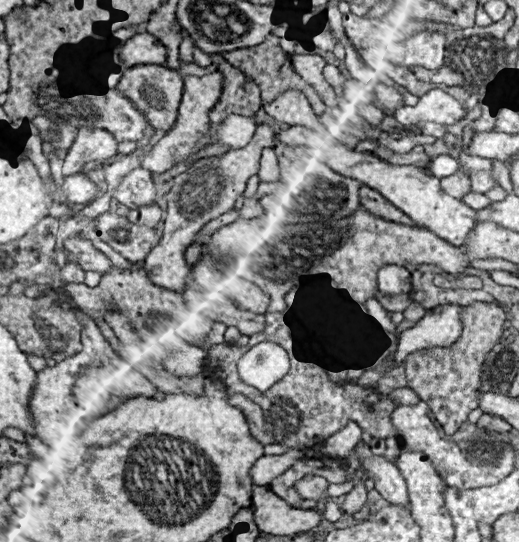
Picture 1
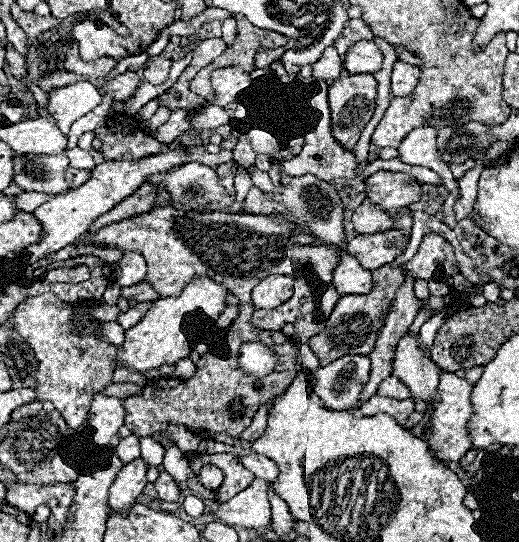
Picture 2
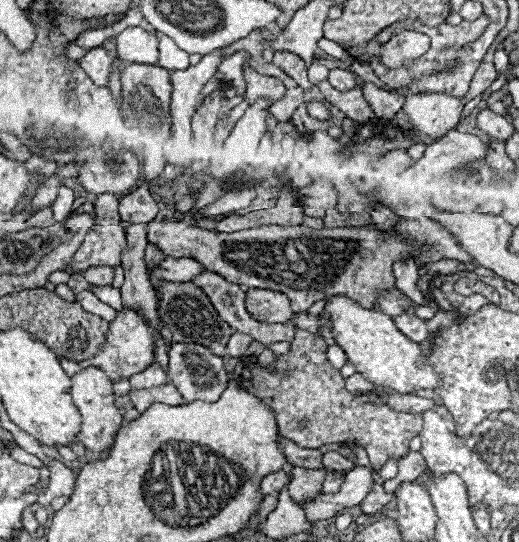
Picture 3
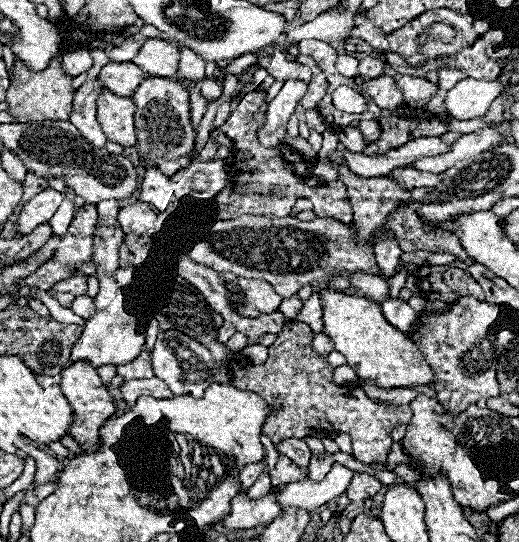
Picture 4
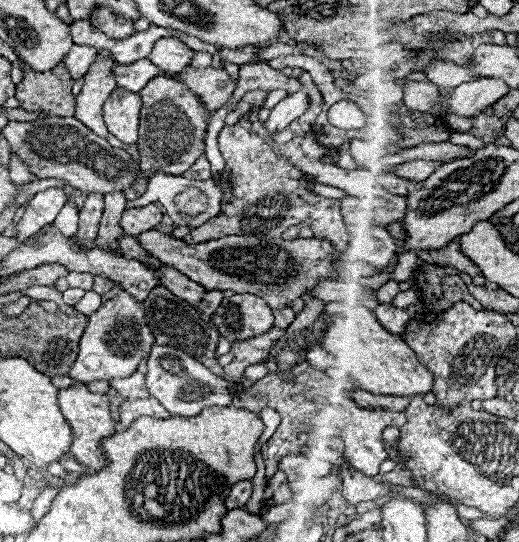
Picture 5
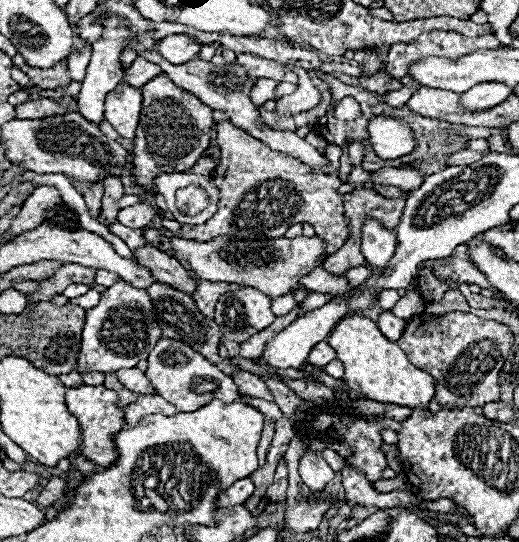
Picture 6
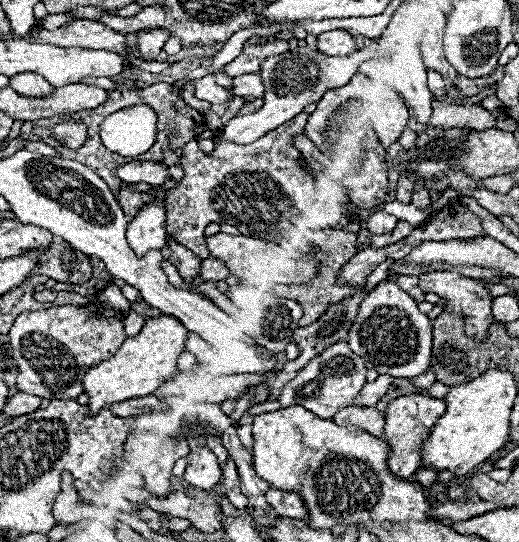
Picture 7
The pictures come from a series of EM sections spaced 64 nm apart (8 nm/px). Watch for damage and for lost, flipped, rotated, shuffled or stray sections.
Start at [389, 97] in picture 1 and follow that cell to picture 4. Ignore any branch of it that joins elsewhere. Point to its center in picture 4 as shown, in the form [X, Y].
[418, 92]

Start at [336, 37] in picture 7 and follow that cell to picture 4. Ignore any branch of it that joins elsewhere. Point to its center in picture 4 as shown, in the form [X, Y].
[157, 56]

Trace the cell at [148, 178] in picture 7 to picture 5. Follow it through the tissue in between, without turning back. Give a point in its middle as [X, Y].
[419, 171]

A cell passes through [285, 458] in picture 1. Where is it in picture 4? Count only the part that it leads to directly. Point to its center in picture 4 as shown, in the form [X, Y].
[252, 473]

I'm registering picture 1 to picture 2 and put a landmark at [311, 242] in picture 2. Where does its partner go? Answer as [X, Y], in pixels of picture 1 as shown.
[203, 235]

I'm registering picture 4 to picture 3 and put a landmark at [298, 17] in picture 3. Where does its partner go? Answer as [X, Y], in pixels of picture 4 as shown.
[326, 7]

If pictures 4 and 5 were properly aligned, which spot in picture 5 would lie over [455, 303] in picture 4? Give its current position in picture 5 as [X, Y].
[450, 307]

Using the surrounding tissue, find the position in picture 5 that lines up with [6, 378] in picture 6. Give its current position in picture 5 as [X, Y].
[5, 384]

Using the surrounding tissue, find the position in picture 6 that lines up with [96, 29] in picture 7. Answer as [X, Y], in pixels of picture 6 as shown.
[426, 35]

